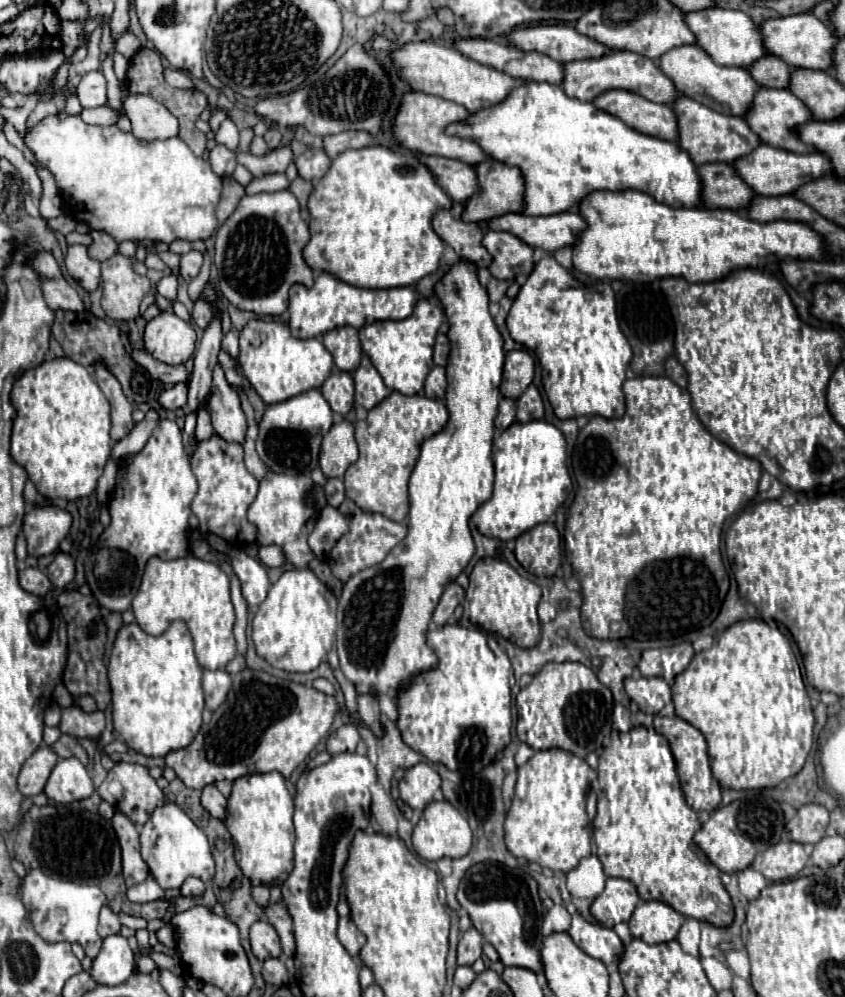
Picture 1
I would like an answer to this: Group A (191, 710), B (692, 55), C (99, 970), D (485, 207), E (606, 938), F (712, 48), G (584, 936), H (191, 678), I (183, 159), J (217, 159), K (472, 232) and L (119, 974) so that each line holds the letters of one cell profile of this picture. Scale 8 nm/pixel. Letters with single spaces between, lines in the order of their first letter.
A H
B
C L
D
E G
F
I
J
K

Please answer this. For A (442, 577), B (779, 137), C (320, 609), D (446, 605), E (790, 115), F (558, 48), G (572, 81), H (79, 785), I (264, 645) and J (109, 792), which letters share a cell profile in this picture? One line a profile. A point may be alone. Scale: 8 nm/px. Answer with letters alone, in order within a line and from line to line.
A
B E
C I
D
F
G
H
J

